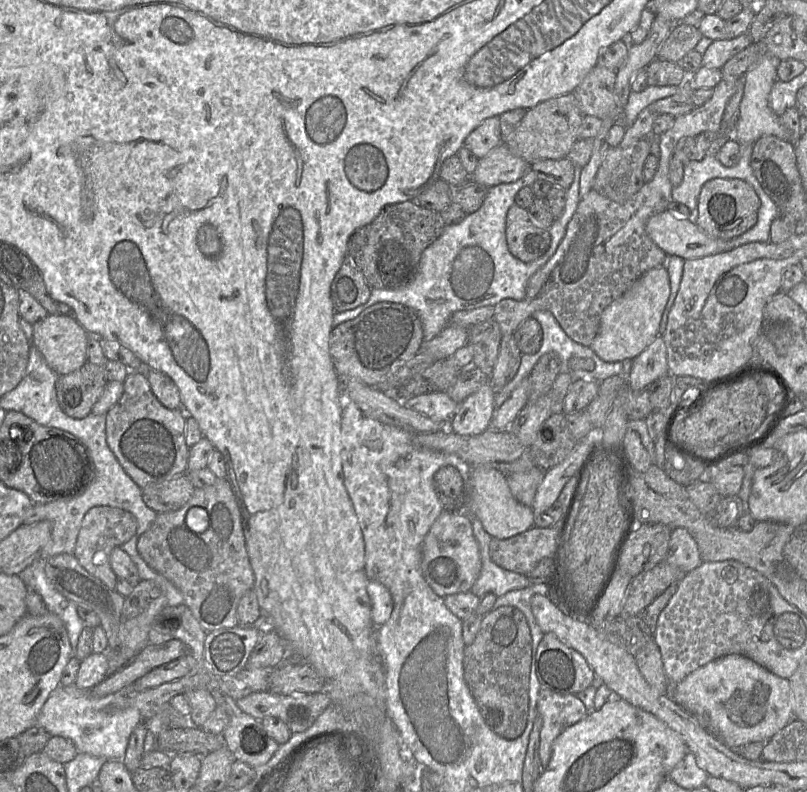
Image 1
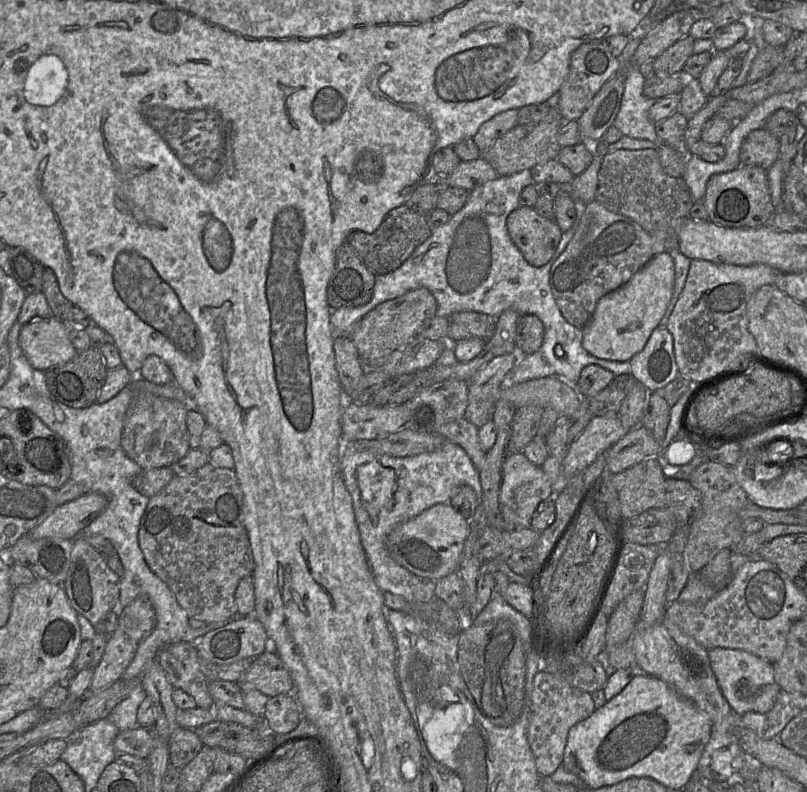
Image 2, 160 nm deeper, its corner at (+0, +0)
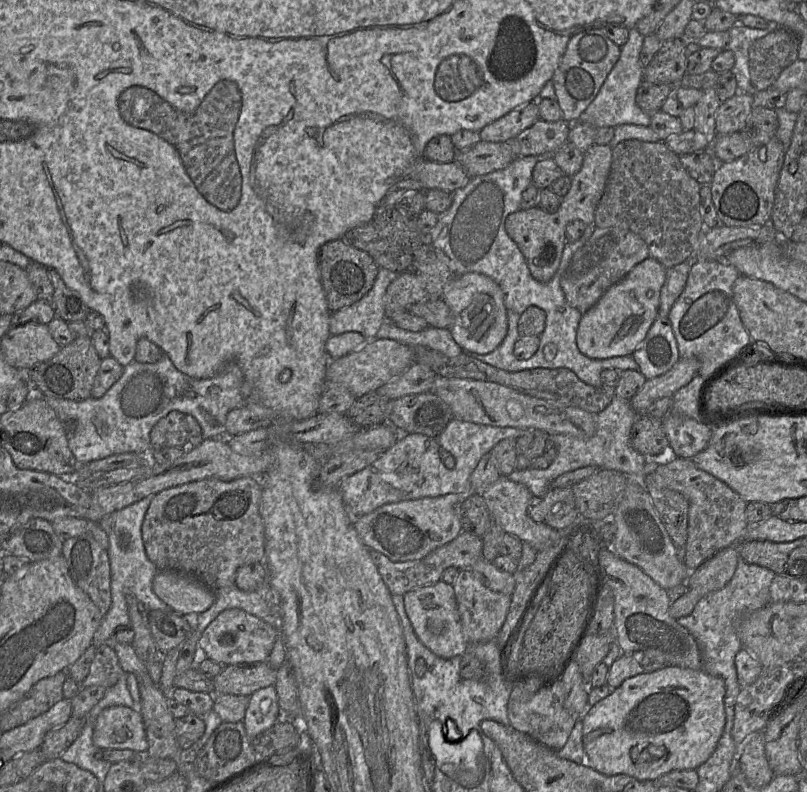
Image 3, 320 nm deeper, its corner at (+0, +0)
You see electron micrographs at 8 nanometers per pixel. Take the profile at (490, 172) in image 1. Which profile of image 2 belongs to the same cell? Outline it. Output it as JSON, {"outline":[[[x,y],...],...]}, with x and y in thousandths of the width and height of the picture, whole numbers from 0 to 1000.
{"outline":[[[595,197],[587,202],[570,203],[554,222],[554,230],[558,236],[571,236],[584,241],[617,222],[613,213]]]}

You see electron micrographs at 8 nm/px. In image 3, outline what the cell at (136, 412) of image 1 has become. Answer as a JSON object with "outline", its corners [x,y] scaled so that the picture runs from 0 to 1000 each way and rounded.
{"outline":[[[214,518],[200,528],[186,545],[187,567],[233,566],[233,538],[229,525],[228,521]]]}

